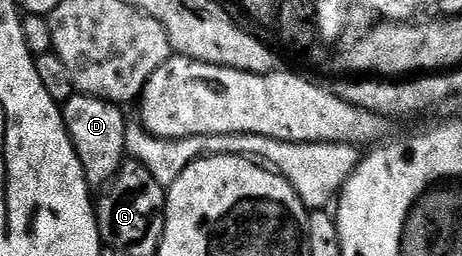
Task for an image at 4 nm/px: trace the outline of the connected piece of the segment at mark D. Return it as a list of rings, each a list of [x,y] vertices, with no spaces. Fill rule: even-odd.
[[[76,94],[68,98],[66,103],[61,105],[64,126],[70,135],[72,146],[76,150],[76,158],[80,158],[80,166],[84,170],[84,178],[90,183],[91,189],[102,190],[110,183],[110,179],[118,173],[118,168],[122,161],[127,159],[126,151],[126,126],[128,117],[125,116],[123,109],[119,105],[101,100],[95,96],[83,96]]]

